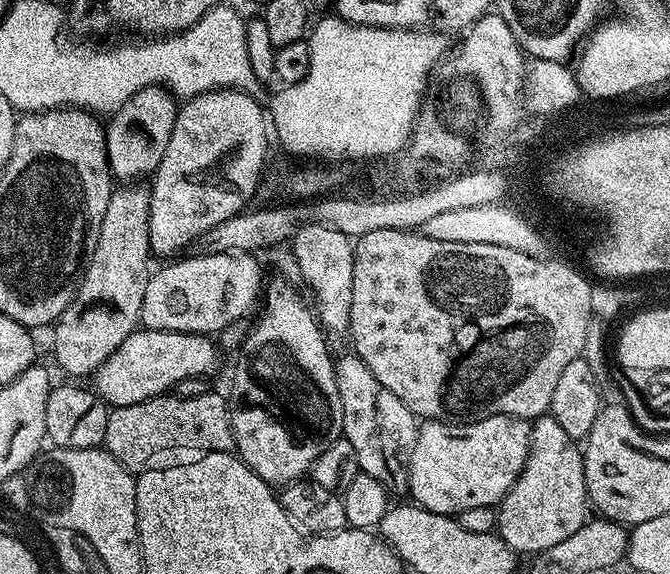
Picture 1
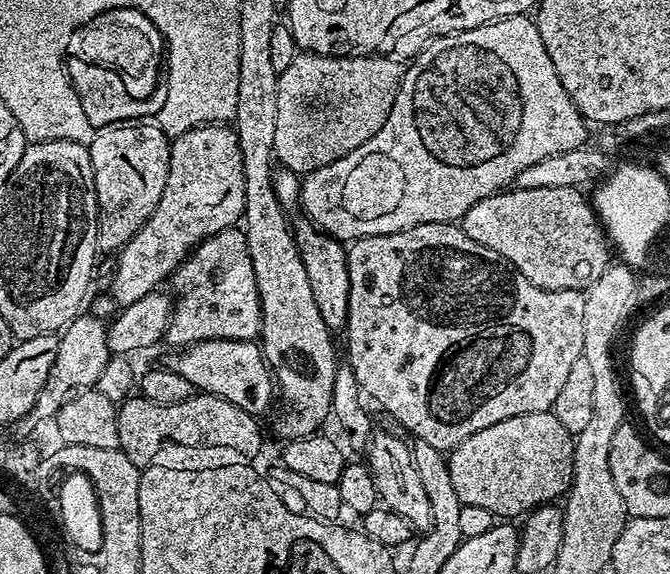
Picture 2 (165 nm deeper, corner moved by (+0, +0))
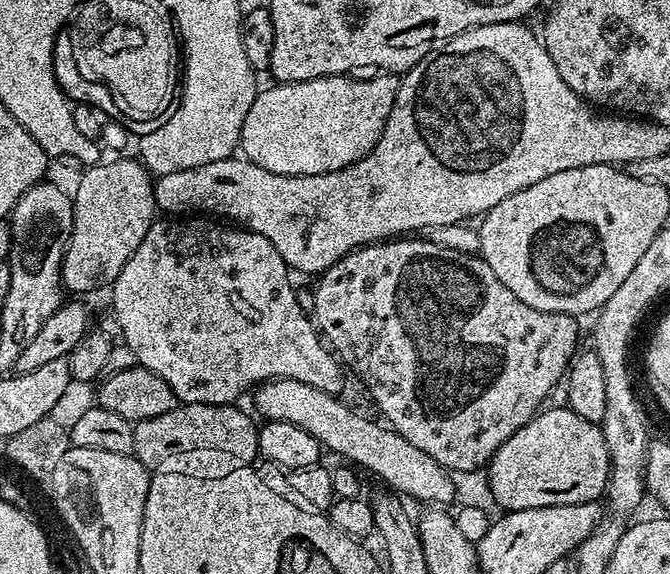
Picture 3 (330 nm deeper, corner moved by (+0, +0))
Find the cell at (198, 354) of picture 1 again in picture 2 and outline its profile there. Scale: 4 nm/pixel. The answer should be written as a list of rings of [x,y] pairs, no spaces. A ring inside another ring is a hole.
[[[203,340],[181,347],[177,352],[180,353],[170,361],[170,367],[173,372],[182,374],[182,378],[186,378],[186,382],[190,382],[193,389],[222,398],[257,418],[263,417],[263,412],[271,406],[272,392],[274,396],[272,369],[264,360],[264,353],[261,352],[256,340]]]

